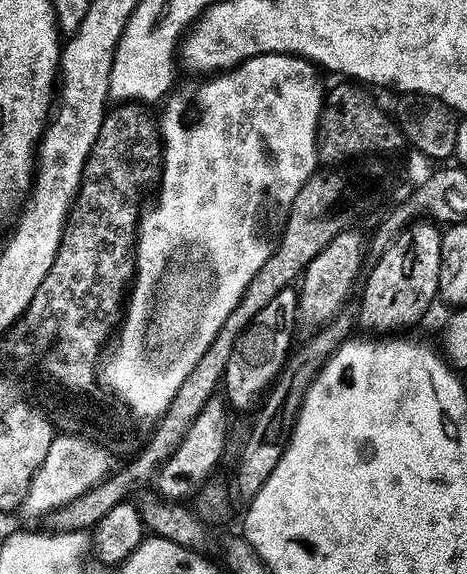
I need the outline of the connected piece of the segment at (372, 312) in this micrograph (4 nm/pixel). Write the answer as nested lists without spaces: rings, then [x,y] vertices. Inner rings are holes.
[[[419,219],[406,226],[394,240],[392,247],[388,247],[384,255],[377,257],[373,262],[374,266],[371,269],[369,266],[365,274],[364,284],[360,289],[362,306],[356,312],[357,324],[378,335],[390,335],[395,331],[405,330],[402,329],[405,325],[416,324],[438,297],[441,242],[439,226],[429,220]]]

